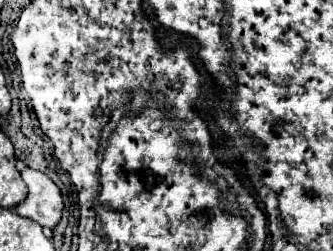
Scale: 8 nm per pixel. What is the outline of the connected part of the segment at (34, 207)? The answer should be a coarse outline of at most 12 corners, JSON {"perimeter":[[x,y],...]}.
{"perimeter":[[32,168],[16,212],[52,230],[64,210],[60,188]]}

